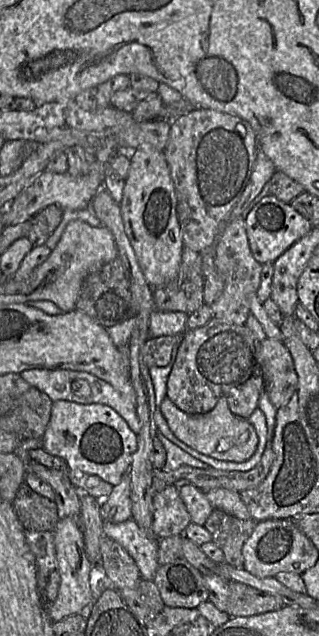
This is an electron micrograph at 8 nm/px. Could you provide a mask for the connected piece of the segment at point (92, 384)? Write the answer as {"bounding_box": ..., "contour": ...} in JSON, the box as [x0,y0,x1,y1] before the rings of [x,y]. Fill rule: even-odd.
{"bounding_box":[19,369,142,435],"contour":[[[28,369],[19,375],[30,385],[47,394],[53,402],[66,400],[79,404],[104,404],[113,408],[135,434],[138,435],[142,429],[141,421],[135,413],[134,404],[126,400],[112,385],[88,372],[70,369]]]}

